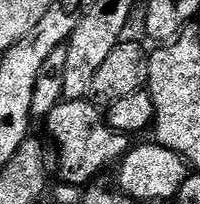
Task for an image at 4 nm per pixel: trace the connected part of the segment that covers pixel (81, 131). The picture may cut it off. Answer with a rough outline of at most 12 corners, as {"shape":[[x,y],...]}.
{"shape":[[65,99],[43,123],[61,179],[84,188],[124,159],[130,136],[89,99]]}

